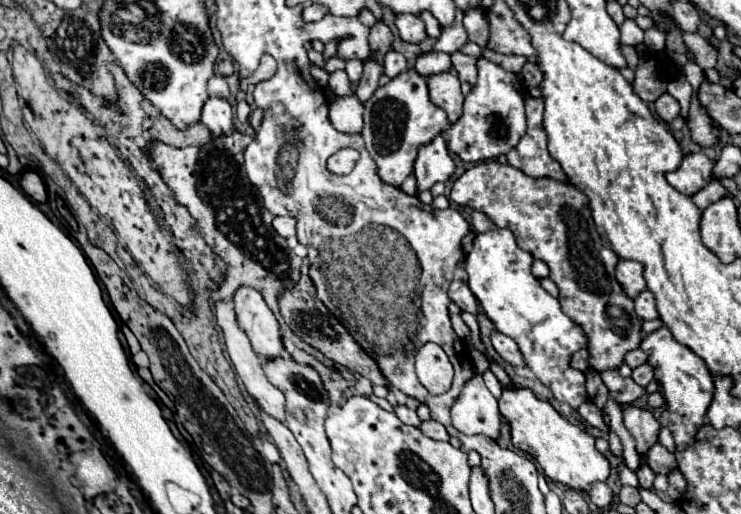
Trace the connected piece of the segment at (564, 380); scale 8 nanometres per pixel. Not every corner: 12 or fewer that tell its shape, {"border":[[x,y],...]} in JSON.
{"border":[[510,229],[480,233],[468,287],[532,373],[578,409],[588,345]]}

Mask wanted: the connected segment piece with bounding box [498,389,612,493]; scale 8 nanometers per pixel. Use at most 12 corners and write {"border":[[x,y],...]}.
{"border":[[530,389],[498,405],[546,477],[586,493],[608,481],[596,439]]}

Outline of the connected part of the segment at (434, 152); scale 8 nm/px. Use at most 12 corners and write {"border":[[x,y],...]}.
{"border":[[440,135],[420,149],[414,175],[420,191],[454,171]]}

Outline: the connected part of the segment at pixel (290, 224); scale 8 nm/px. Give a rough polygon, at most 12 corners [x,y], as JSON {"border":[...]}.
{"border":[[274,217],[272,221],[282,237],[296,235],[294,217]]}

